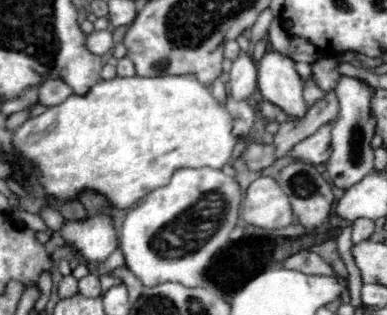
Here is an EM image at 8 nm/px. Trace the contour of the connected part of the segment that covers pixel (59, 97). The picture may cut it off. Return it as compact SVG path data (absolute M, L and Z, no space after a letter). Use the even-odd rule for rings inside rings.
M44 80L38 90L38 104L42 106L56 106L62 104L72 94L70 86L66 86L62 80Z

